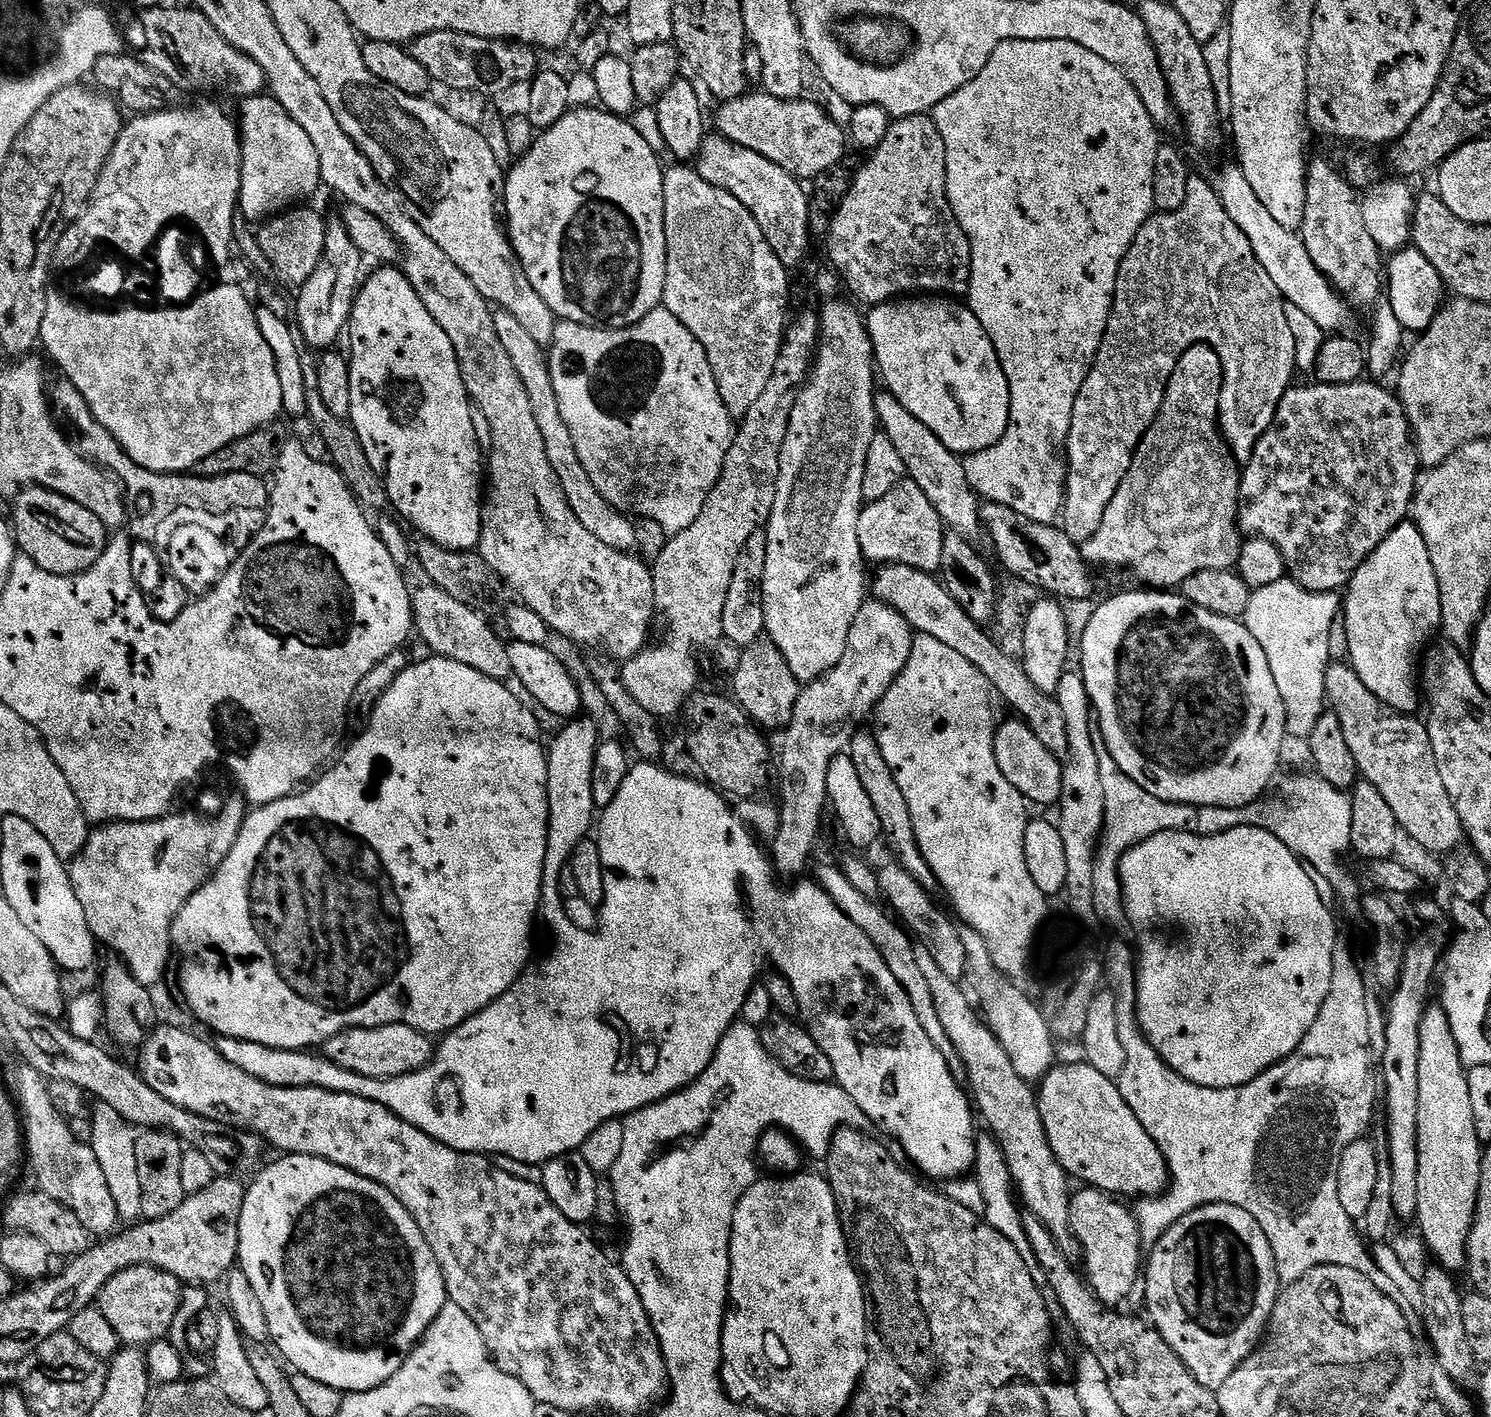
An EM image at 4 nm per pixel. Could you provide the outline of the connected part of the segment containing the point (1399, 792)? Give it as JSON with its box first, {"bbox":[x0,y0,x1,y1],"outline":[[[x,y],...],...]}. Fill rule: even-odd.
{"bbox":[1326,663,1465,858],"outline":[[[1329,663],[1326,670],[1326,697],[1327,707],[1342,722],[1342,734],[1346,734],[1346,746],[1350,746],[1350,754],[1354,754],[1357,773],[1363,779],[1369,780],[1386,798],[1390,810],[1396,819],[1401,833],[1409,836],[1420,848],[1433,852],[1439,858],[1447,857],[1455,853],[1461,843],[1465,843],[1464,827],[1458,818],[1458,810],[1454,810],[1454,802],[1450,802],[1450,794],[1446,794],[1446,785],[1442,783],[1442,774],[1438,774],[1438,762],[1434,758],[1434,746],[1430,746],[1430,734],[1428,725],[1423,719],[1415,720],[1412,714],[1395,712],[1390,706],[1386,706],[1377,696],[1366,690],[1366,682],[1358,678],[1358,674],[1352,669],[1351,663]]]}

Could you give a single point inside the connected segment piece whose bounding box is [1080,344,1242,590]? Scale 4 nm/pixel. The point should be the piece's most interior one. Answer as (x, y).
(1176, 512)

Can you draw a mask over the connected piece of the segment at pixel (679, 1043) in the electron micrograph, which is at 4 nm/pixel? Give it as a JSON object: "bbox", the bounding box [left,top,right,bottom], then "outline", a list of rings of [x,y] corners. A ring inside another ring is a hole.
{"bbox":[214,717,978,1182],"outline":[[[579,717],[567,721],[567,724],[556,736],[556,741],[550,744],[547,749],[548,762],[547,762],[547,798],[548,798],[548,824],[547,824],[547,848],[545,861],[543,862],[542,870],[542,886],[540,887],[540,911],[538,913],[538,940],[544,943],[544,949],[539,952],[538,955],[529,963],[525,968],[523,974],[521,974],[519,982],[514,986],[510,986],[510,990],[506,994],[502,994],[495,1000],[490,1006],[486,1006],[478,1014],[474,1014],[464,1024],[458,1025],[453,1028],[451,1032],[447,1033],[443,1037],[444,1040],[435,1049],[431,1062],[426,1067],[417,1072],[411,1072],[410,1074],[402,1074],[398,1078],[390,1078],[389,1080],[379,1080],[378,1078],[366,1078],[362,1074],[354,1074],[350,1070],[342,1070],[342,1066],[338,1066],[334,1062],[330,1062],[325,1058],[323,1054],[317,1054],[312,1050],[293,1050],[290,1048],[271,1048],[270,1046],[262,1046],[261,1044],[255,1044],[254,1042],[246,1042],[245,1040],[238,1040],[235,1036],[222,1036],[215,1041],[214,1046],[222,1054],[222,1058],[226,1058],[226,1062],[231,1062],[232,1065],[238,1066],[242,1070],[246,1070],[246,1074],[250,1074],[254,1078],[258,1078],[262,1082],[266,1082],[270,1086],[282,1086],[283,1088],[321,1088],[322,1090],[330,1090],[331,1092],[341,1092],[342,1094],[354,1094],[355,1096],[361,1096],[367,1100],[373,1100],[378,1102],[382,1106],[386,1106],[386,1110],[390,1110],[398,1118],[402,1118],[406,1122],[410,1122],[410,1126],[414,1126],[418,1130],[422,1130],[430,1138],[434,1138],[438,1143],[450,1146],[454,1150],[459,1152],[472,1152],[476,1156],[487,1156],[489,1158],[498,1155],[505,1155],[507,1158],[512,1158],[517,1162],[524,1162],[530,1164],[545,1165],[549,1160],[558,1158],[559,1156],[565,1156],[567,1152],[575,1152],[582,1146],[582,1142],[586,1142],[586,1138],[590,1138],[590,1134],[594,1134],[594,1130],[598,1130],[598,1126],[602,1126],[602,1122],[607,1120],[618,1120],[623,1117],[629,1116],[631,1112],[637,1112],[642,1110],[646,1106],[650,1106],[654,1102],[664,1100],[670,1094],[680,1092],[683,1088],[687,1088],[689,1084],[692,1084],[703,1072],[706,1070],[706,1066],[710,1064],[714,1058],[714,1054],[718,1050],[718,1046],[722,1042],[722,1038],[726,1034],[726,1030],[730,1030],[732,1024],[737,1023],[741,1019],[744,1011],[744,1003],[746,998],[750,994],[750,990],[757,983],[758,977],[761,975],[760,967],[769,960],[773,964],[775,971],[779,975],[785,976],[790,982],[790,986],[794,990],[796,995],[796,1003],[798,1005],[799,1015],[802,1017],[803,1023],[807,1025],[809,1029],[814,1033],[818,1047],[825,1052],[826,1057],[830,1058],[830,1065],[833,1067],[833,1074],[835,1076],[835,1083],[839,1084],[842,1090],[846,1090],[846,1094],[850,1094],[850,1098],[854,1098],[854,1102],[858,1106],[858,1110],[862,1110],[865,1121],[877,1124],[882,1131],[888,1136],[893,1136],[894,1139],[900,1143],[900,1148],[929,1176],[927,1179],[932,1180],[944,1180],[943,1182],[951,1182],[957,1178],[963,1177],[965,1174],[973,1171],[973,1165],[976,1163],[976,1135],[978,1133],[978,1126],[972,1121],[974,1117],[974,1108],[970,1103],[969,1095],[965,1092],[965,1089],[959,1088],[957,1077],[952,1075],[950,1066],[946,1062],[946,1058],[942,1058],[942,1054],[934,1046],[934,1042],[930,1042],[930,1034],[926,1034],[926,1030],[922,1030],[922,1022],[918,1022],[918,1014],[914,1014],[914,1006],[910,1006],[910,998],[906,998],[906,990],[902,990],[902,986],[898,982],[898,978],[894,978],[894,974],[890,974],[890,966],[886,966],[886,962],[882,958],[882,954],[874,946],[874,942],[870,942],[870,938],[862,930],[858,930],[858,926],[854,926],[854,922],[850,922],[850,918],[846,918],[846,914],[842,914],[842,910],[838,910],[838,906],[832,901],[830,896],[826,894],[824,888],[820,887],[819,883],[801,879],[799,882],[793,883],[792,889],[789,892],[783,892],[776,883],[778,883],[777,877],[774,875],[773,867],[770,863],[769,857],[759,848],[757,837],[754,835],[751,828],[740,819],[739,815],[734,811],[727,799],[717,789],[713,788],[711,784],[705,782],[703,779],[695,778],[691,780],[688,776],[675,776],[672,772],[667,772],[664,768],[659,768],[661,765],[656,762],[636,762],[629,767],[628,777],[622,782],[622,790],[618,790],[618,798],[614,798],[614,802],[610,802],[610,806],[603,809],[602,815],[604,816],[600,820],[600,836],[598,835],[598,843],[600,846],[600,853],[602,854],[602,866],[604,867],[604,900],[598,906],[598,915],[596,917],[596,927],[589,930],[587,928],[575,928],[574,925],[568,921],[566,914],[564,913],[564,900],[562,900],[558,894],[558,877],[562,869],[566,868],[571,861],[574,850],[578,845],[591,833],[589,832],[592,826],[592,820],[594,814],[596,814],[596,807],[593,802],[593,766],[594,758],[596,757],[597,746],[600,743],[600,733],[596,722],[591,717]]]}

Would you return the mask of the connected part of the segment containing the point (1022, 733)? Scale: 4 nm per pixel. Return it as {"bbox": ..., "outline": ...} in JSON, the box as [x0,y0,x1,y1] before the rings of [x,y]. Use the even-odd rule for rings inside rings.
{"bbox":[996,718,1064,805],"outline":[[[1011,718],[996,729],[996,757],[998,770],[1006,774],[1006,782],[1014,786],[1025,798],[1025,801],[1036,804],[1055,805],[1062,794],[1064,767],[1061,757],[1055,756],[1038,740],[1038,734],[1019,718]]]}

